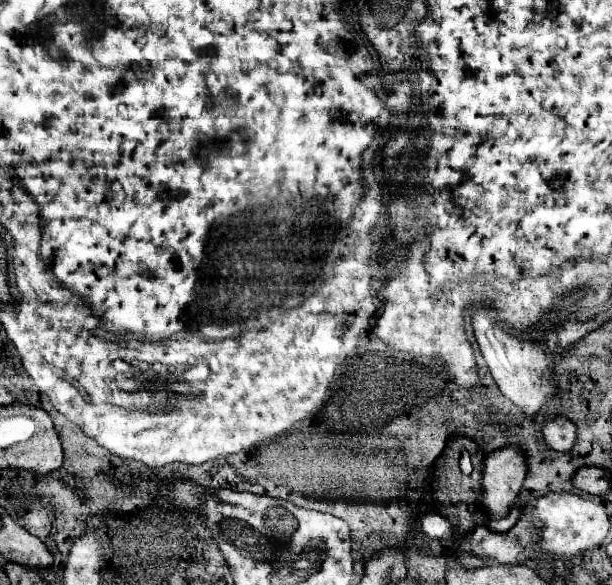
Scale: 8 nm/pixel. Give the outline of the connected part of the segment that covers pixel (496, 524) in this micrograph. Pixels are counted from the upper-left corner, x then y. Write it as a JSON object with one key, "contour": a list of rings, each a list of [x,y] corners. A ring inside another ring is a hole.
{"contour":[[[515,507],[515,509],[511,509],[511,511],[509,511],[509,515],[507,515],[507,517],[499,517],[499,519],[491,519],[487,527],[489,527],[491,531],[497,531],[497,533],[503,533],[503,531],[509,531],[509,529],[511,529],[511,527],[513,527],[513,525],[517,523],[517,511],[519,511],[519,509]]]}

